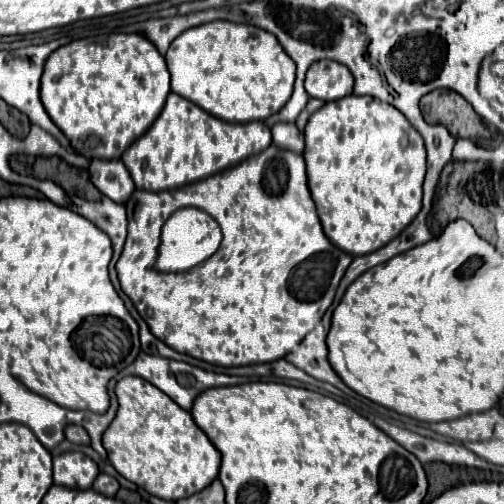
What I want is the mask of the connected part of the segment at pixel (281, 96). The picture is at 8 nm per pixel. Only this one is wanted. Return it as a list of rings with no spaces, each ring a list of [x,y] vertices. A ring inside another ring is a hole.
[[[208,22],[178,36],[166,52],[172,92],[194,102],[224,122],[266,120],[292,96],[294,62],[278,40],[248,24]]]

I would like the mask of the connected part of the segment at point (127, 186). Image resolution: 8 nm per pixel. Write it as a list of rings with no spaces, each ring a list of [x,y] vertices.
[[[92,160],[88,172],[92,184],[114,202],[126,202],[134,192],[134,182],[122,160]]]

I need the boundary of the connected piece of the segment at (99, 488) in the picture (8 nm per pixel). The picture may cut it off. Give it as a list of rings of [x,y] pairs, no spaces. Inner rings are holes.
[[[100,472],[100,474],[98,474],[98,478],[94,480],[94,484],[92,484],[92,488],[94,488],[96,492],[100,492],[100,494],[104,494],[104,496],[114,496],[114,494],[118,492],[118,488],[120,488],[120,484],[118,484],[118,480],[116,480],[114,476],[108,476],[108,474],[104,474],[104,472]]]

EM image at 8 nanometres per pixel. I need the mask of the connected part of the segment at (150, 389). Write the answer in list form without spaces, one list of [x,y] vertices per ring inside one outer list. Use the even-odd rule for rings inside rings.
[[[138,376],[122,378],[116,384],[116,396],[118,396],[120,408],[118,408],[116,418],[104,432],[102,444],[108,452],[110,464],[118,470],[118,474],[122,474],[126,480],[142,486],[152,496],[158,496],[162,500],[172,500],[172,502],[176,502],[180,498],[188,498],[194,492],[200,492],[216,478],[216,474],[220,472],[222,456],[220,456],[218,448],[210,442],[210,438],[194,424],[190,412],[182,410],[162,390],[154,388],[150,382],[146,382]]]

